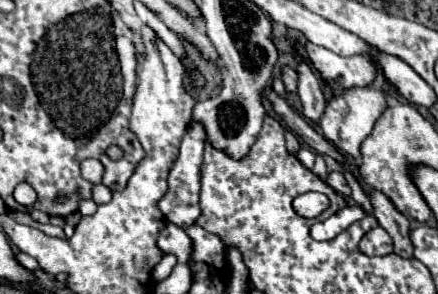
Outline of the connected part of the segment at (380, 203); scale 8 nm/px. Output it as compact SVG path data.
M371 188L369 200L373 204L373 214L375 214L379 226L385 228L389 232L389 236L393 238L395 252L403 258L411 258L413 244L409 240L409 218L405 218L405 214L401 214L393 206L393 202L389 202L389 198L385 198L385 194L381 194L379 190Z

